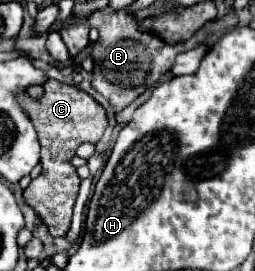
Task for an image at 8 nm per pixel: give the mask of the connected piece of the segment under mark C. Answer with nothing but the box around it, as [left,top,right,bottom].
[18,80,108,236]

